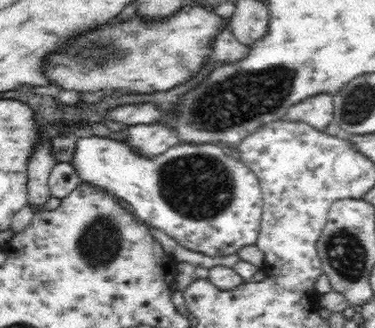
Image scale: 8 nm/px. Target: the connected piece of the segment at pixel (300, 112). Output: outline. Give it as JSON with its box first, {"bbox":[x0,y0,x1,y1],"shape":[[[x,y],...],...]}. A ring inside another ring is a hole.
{"bbox":[284,94,334,131],"shape":[[[321,94],[301,100],[288,108],[284,119],[305,123],[316,131],[325,131],[326,126],[334,121],[332,95]]]}

